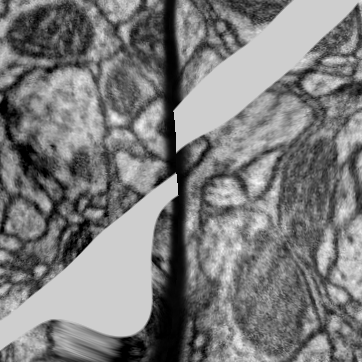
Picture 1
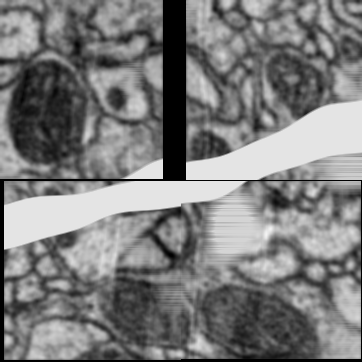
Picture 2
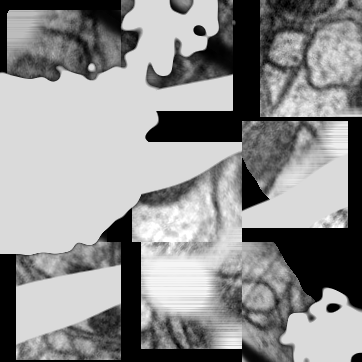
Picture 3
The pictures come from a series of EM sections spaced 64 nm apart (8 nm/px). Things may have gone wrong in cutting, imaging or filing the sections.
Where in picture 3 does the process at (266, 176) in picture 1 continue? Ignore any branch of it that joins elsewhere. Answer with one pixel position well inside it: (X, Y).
(276, 79)

